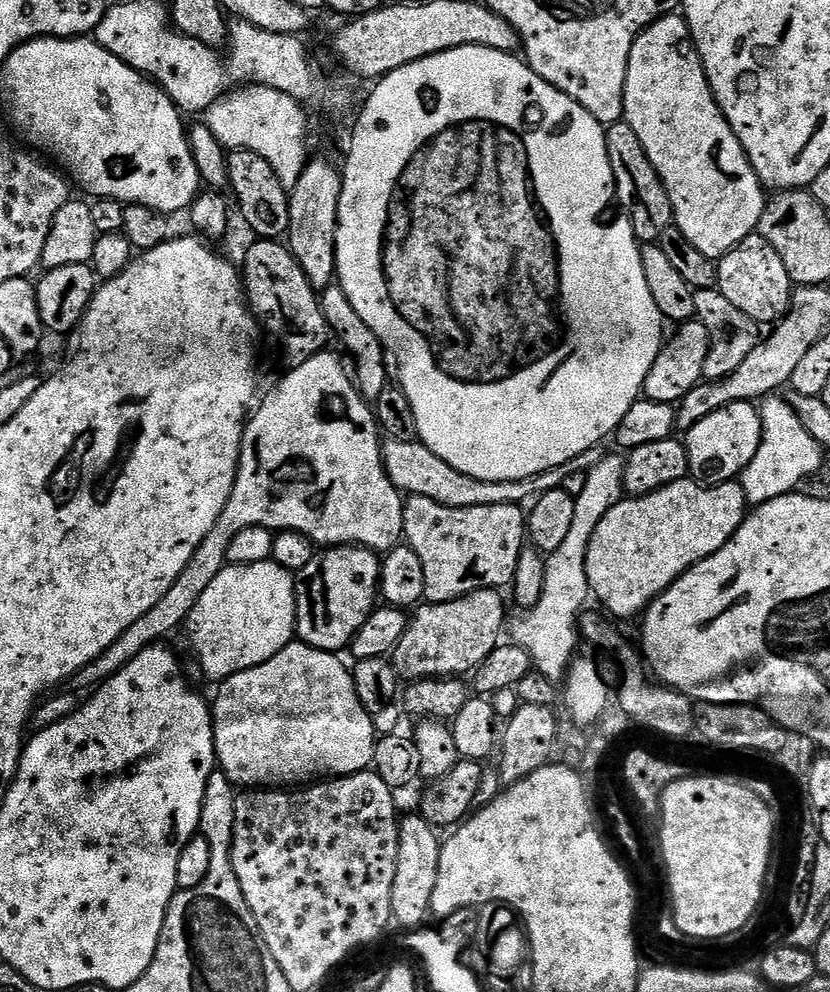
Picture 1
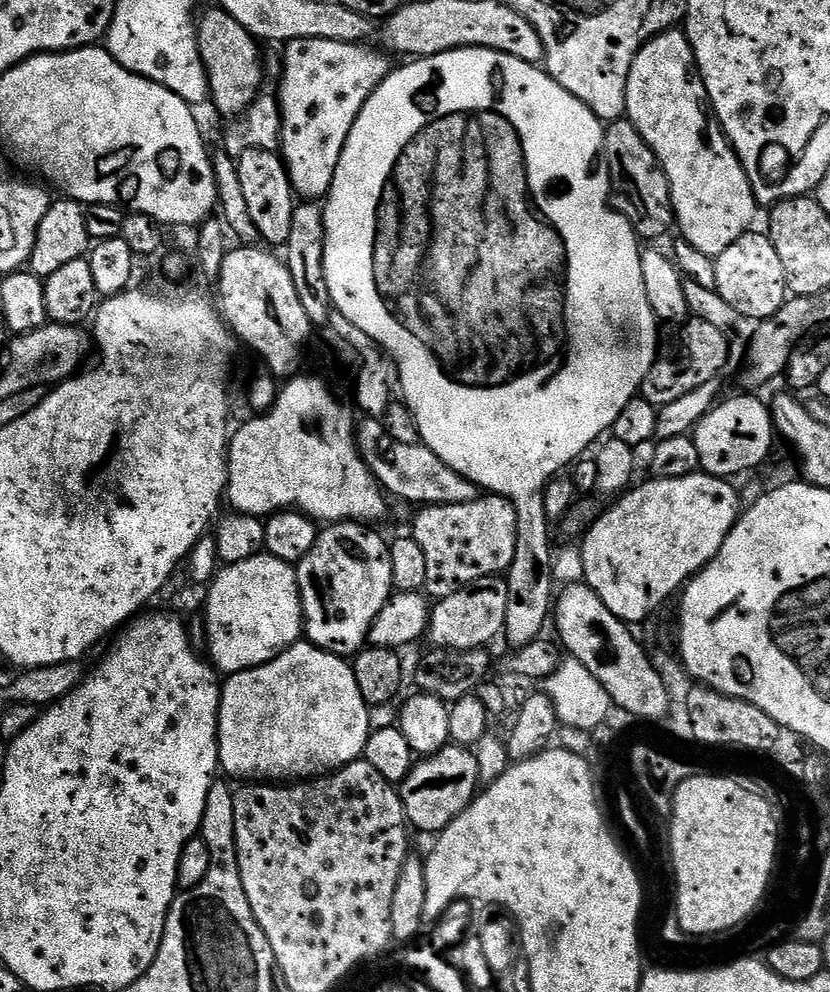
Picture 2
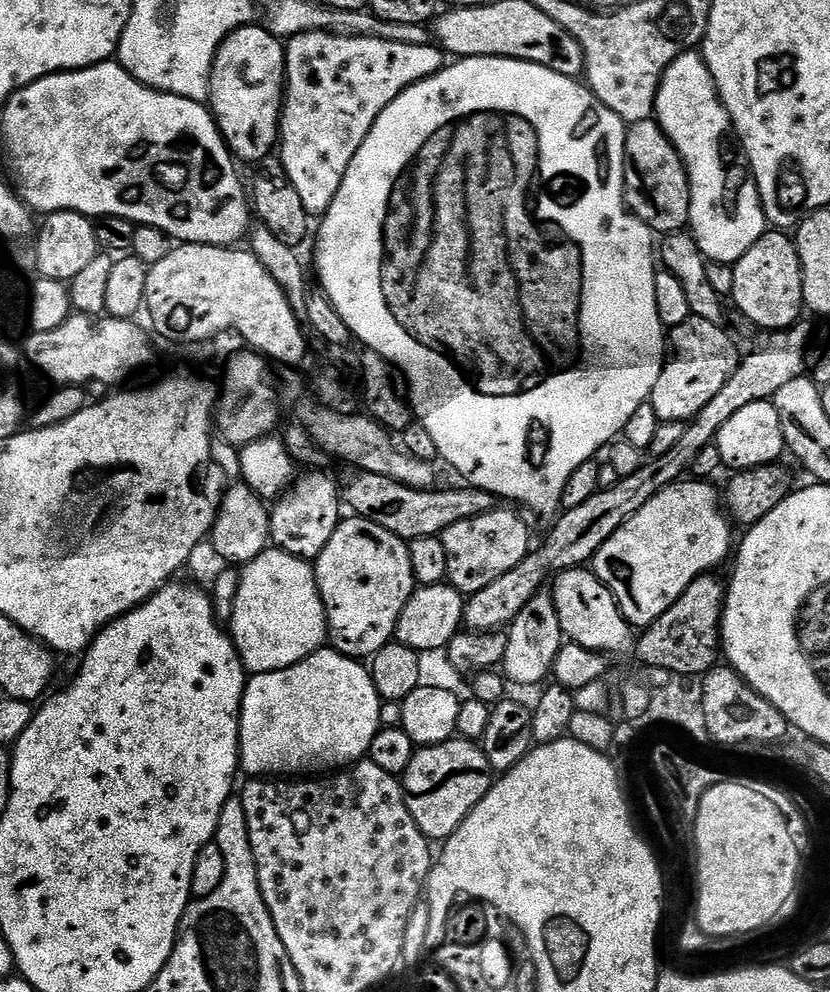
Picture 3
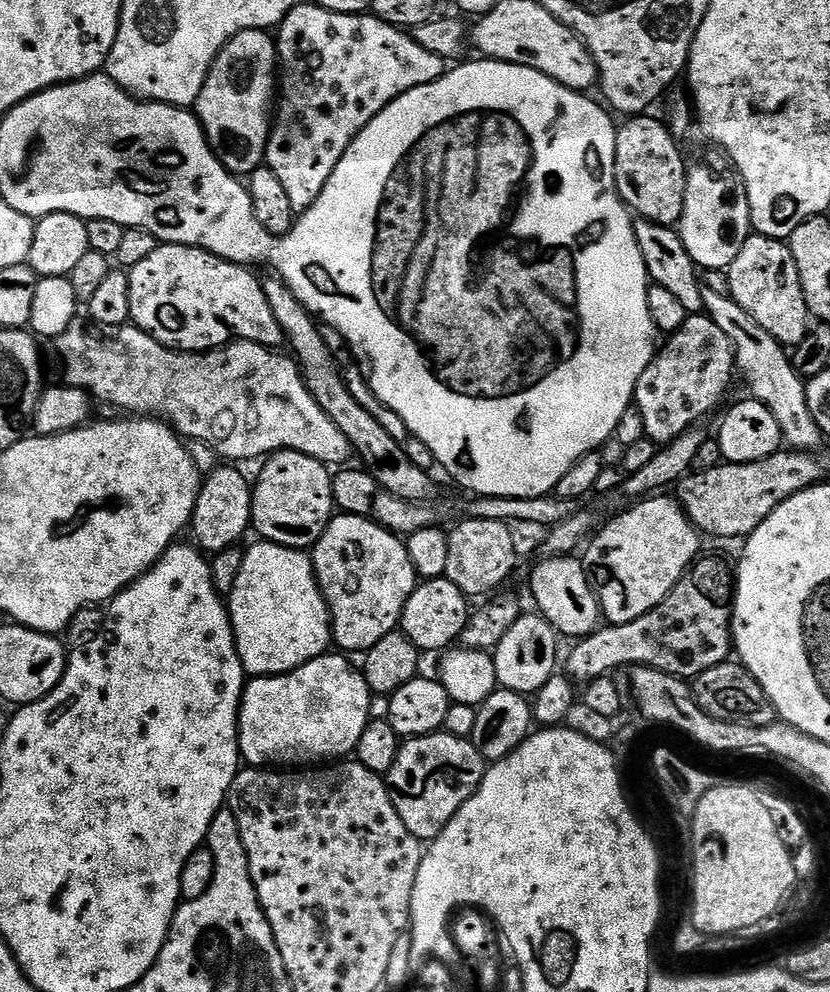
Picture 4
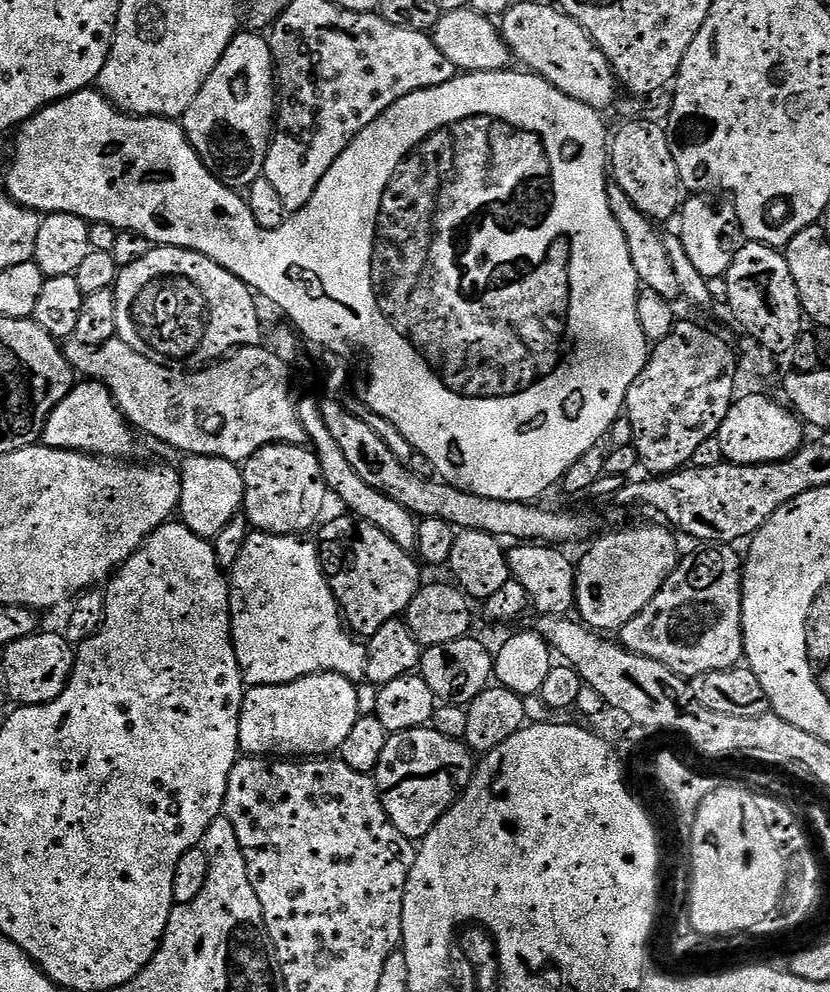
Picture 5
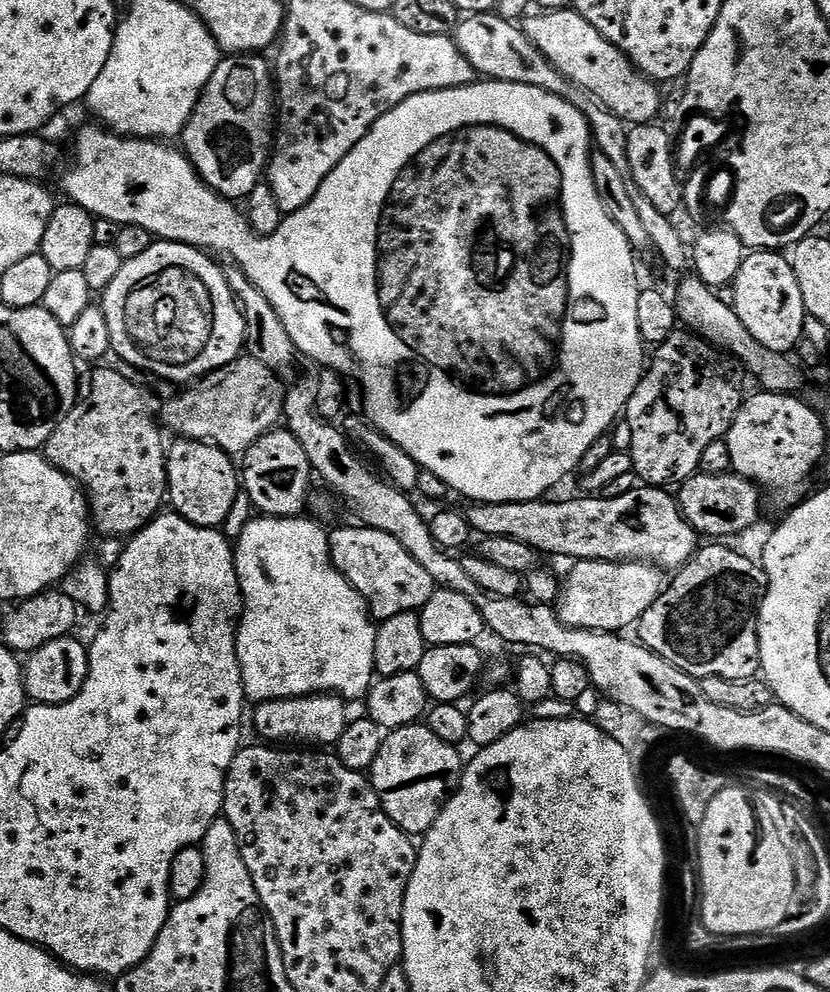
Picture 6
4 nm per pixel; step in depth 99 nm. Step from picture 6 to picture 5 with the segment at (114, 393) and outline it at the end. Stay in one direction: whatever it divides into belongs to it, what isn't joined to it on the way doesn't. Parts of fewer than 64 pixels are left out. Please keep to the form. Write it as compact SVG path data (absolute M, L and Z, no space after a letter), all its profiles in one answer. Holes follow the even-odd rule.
M85 379L77 383L50 414L42 444L46 448L87 452L90 456L128 458L132 452L132 435L134 429L120 411L112 391L96 380Z

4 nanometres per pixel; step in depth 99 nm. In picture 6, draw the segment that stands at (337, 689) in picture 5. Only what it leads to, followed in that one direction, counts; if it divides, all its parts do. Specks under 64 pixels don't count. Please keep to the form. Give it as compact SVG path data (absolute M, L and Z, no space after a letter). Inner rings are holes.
M335 694L299 696L289 700L268 700L256 712L256 732L264 742L293 740L296 746L335 746L350 723L345 701Z

